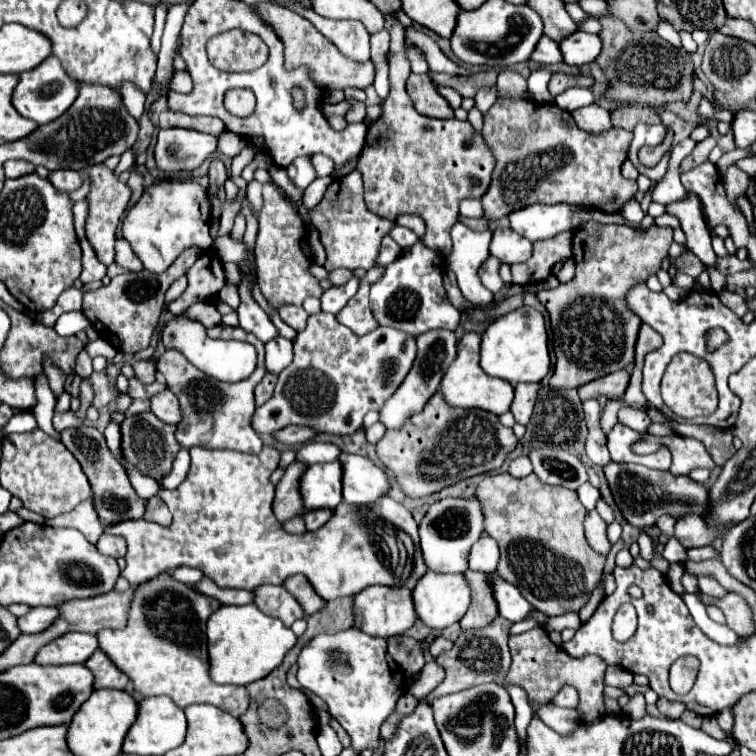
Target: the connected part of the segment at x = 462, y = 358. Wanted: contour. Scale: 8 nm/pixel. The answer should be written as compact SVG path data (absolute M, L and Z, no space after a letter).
M474 332L464 334L464 338L458 342L458 356L442 378L440 392L446 400L446 404L452 408L480 408L480 410L500 416L500 414L508 412L512 398L514 398L514 388L508 382L490 378L478 364L478 358L480 358L478 352L480 352L480 334L474 334Z

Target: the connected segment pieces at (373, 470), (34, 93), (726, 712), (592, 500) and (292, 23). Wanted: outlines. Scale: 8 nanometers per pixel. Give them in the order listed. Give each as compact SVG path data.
M338 456L342 466L342 496L348 504L370 504L388 492L388 476L384 468L376 466L364 456Z
M50 56L40 66L20 74L20 82L12 94L12 104L20 116L34 120L36 124L46 124L62 116L70 108L70 104L76 100L76 96L78 96L78 86L74 86L70 78L66 78L66 72L62 70L58 58Z
M732 707L725 708L716 714L716 720L720 728L728 735L732 736L733 716Z
M584 482L582 486L578 486L576 494L578 494L578 500L584 504L584 508L588 508L588 510L592 510L594 504L596 504L596 500L600 498L598 488L594 488L590 482Z
M262 2L262 4L254 4L252 8L256 8L258 16L274 28L274 32L278 34L278 38L282 40L284 44L284 68L286 70L296 70L300 66L304 66L308 70L308 76L312 78L314 84L318 84L320 88L324 90L332 90L332 88L340 88L340 90L346 90L346 88L368 88L372 82L374 82L374 76L376 76L376 70L374 70L374 62L364 62L364 64L356 64L356 62L350 62L346 56L342 56L338 52L338 48L328 40L324 38L306 18L298 16L296 12L284 8L284 6L278 6L278 4L268 4L268 2Z

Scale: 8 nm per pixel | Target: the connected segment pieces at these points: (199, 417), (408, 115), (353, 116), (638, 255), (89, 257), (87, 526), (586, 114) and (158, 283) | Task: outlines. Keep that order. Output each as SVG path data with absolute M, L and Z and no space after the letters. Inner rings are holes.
M218 324L214 328L208 328L210 338L226 338L226 340L246 340L256 346L258 350L258 366L254 374L248 380L228 384L228 382L218 382L218 380L204 380L204 374L198 370L188 370L186 358L178 354L176 350L166 350L164 356L158 360L156 368L164 374L166 386L178 396L180 406L182 406L182 422L178 424L176 430L176 440L180 442L182 448L192 448L192 446L206 446L206 448L228 448L228 450L238 450L244 454L258 454L262 450L263 444L260 436L250 428L250 418L254 414L254 386L264 378L266 366L264 366L264 342L258 342L254 334L242 330L240 326L224 326Z
M388 16L388 18L386 18L386 30L390 30L390 36L392 36L392 40L390 40L390 52L392 52L392 56L390 56L390 62L388 62L388 64L390 64L390 96L382 102L382 114L380 114L380 118L374 120L374 122L368 126L366 144L364 144L362 154L360 154L360 158L358 158L356 170L358 170L358 172L362 174L362 178L364 178L364 200L366 200L366 206L368 206L374 214L376 214L376 210L380 210L380 216L382 216L382 218L388 218L388 220L396 220L396 216L406 214L406 212L416 214L416 216L422 216L424 222L426 222L426 236L432 238L432 244L426 244L426 246L432 246L432 250L438 250L438 254L442 254L444 258L448 258L448 256L450 256L450 250L452 250L450 228L452 228L452 224L456 222L458 204L460 204L460 200L464 200L464 198L468 198L468 196L472 196L472 198L482 198L482 196L484 196L484 192L488 190L488 184L490 184L490 174L492 174L492 170L494 170L494 156L492 156L490 150L484 146L484 142L482 142L480 136L474 138L474 130L472 130L472 126L470 126L468 122L460 122L460 120L456 120L456 118L438 120L438 118L428 118L428 116L422 116L422 114L416 112L416 108L414 108L414 104L412 104L412 100L410 100L410 96L406 94L406 88L404 88L404 82L406 82L408 74L410 74L410 64L408 64L408 60L406 60L406 56L404 56L404 28L402 28L400 22L394 22L394 20ZM470 138L474 138L474 144L472 144L472 146L466 146L466 140L470 140Z
M350 98L348 102L350 102L350 110L346 112L346 122L362 122L364 116L366 116L364 102L358 102L354 98Z
M590 220L574 230L572 258L576 262L576 276L558 288L536 294L550 314L554 336L556 366L550 386L578 388L634 362L634 344L642 320L628 308L626 294L632 286L646 282L650 274L662 268L662 260L668 256L672 242L672 228L660 226L632 230L628 226Z
M78 238L78 240L82 246L82 274L80 274L82 286L94 280L102 280L106 276L106 266L98 260L92 244L86 238Z
M88 498L88 502L82 502L76 506L76 510L68 512L68 514L60 514L52 520L46 520L44 524L48 526L62 526L62 528L76 528L78 532L82 532L86 536L86 540L90 544L98 542L98 536L102 534L102 524L98 520L98 514L94 510L92 498Z
M598 104L578 108L572 112L572 116L574 116L576 126L582 128L584 132L590 132L590 134L602 134L612 128L610 112Z
M194 246L186 248L174 260L174 264L162 274L152 274L148 270L142 270L142 272L124 272L120 276L114 276L110 280L110 284L84 294L84 306L82 306L84 316L90 320L94 330L102 338L106 338L116 350L126 352L126 354L136 354L136 352L144 350L150 344L152 332L158 324L160 312L164 308L164 294L166 294L168 286L178 276L186 274L188 268L198 260L200 254L202 254L200 248L194 248Z

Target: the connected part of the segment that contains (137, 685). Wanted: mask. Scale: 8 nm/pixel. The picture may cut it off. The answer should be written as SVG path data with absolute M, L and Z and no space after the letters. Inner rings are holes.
M162 572L136 586L126 628L100 630L96 634L98 646L132 680L134 690L142 696L164 694L180 708L190 704L212 704L240 718L248 708L246 688L220 686L208 676L206 622L216 608L220 608L216 598Z

